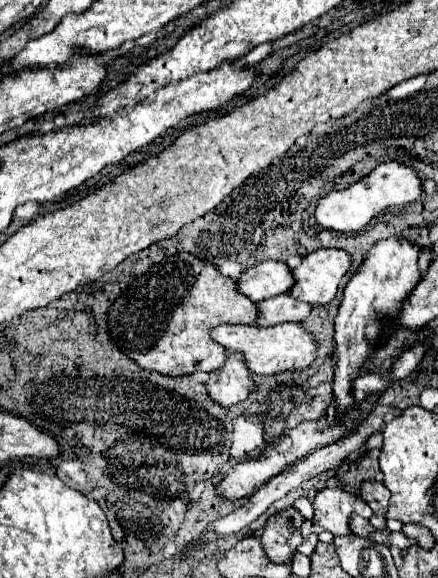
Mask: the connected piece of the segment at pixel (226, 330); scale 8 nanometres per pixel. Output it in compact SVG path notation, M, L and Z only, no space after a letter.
M282 323L272 327L256 325L218 325L210 331L210 337L228 351L238 351L246 357L246 365L254 375L274 375L280 371L306 369L316 359L318 343L314 335L302 329L300 323Z

